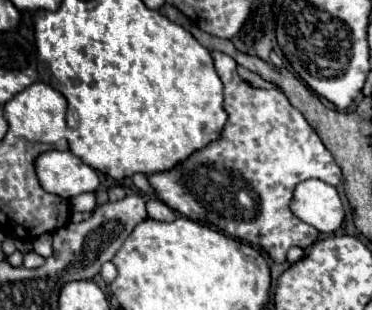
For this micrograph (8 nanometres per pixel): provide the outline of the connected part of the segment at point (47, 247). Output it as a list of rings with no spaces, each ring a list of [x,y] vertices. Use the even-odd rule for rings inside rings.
[[[43,233],[43,235],[39,235],[35,241],[33,241],[33,251],[37,253],[37,255],[41,255],[43,259],[47,259],[49,255],[51,255],[51,235],[49,233]]]

